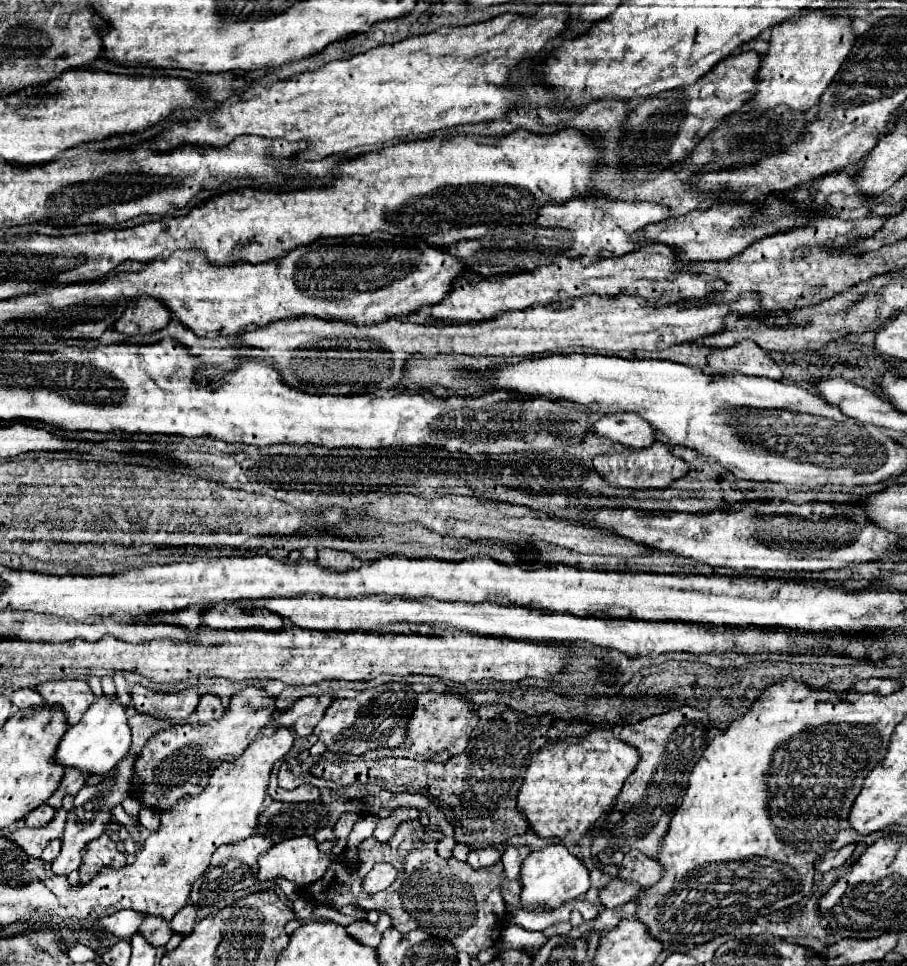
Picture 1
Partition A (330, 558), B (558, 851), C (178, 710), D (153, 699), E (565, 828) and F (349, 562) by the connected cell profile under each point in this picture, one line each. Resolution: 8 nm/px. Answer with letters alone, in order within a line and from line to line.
A F
B
C D
E

